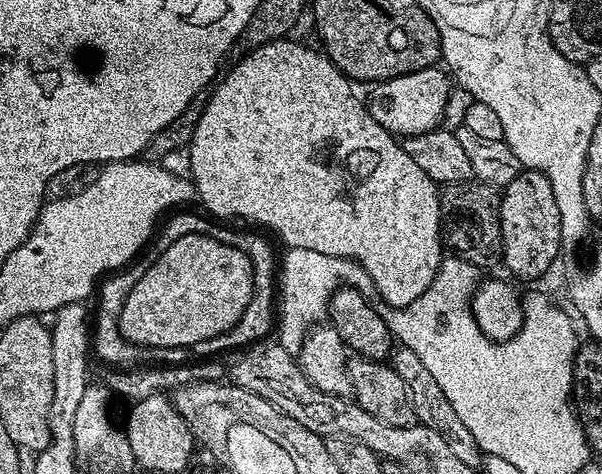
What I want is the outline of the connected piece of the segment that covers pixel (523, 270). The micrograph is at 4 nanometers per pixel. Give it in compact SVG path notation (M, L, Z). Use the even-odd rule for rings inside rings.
M523 168L501 191L502 207L500 208L500 224L502 225L502 262L507 266L513 277L538 278L550 270L550 265L558 258L558 253L564 250L562 233L560 232L560 208L556 208L556 196L552 193L552 184L548 184L548 176L538 170Z

